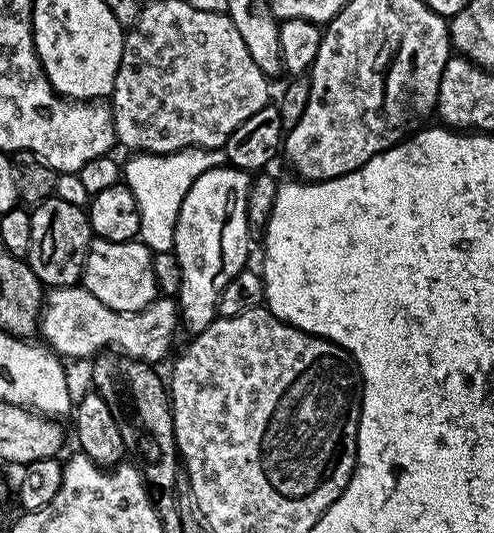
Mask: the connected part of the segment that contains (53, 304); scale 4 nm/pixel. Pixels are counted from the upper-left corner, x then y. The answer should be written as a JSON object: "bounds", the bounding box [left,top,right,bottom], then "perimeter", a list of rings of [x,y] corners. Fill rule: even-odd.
{"bounds":[40,284,180,364],"perimeter":[[[81,284],[51,289],[45,295],[40,319],[40,334],[41,337],[46,337],[44,339],[45,345],[66,360],[69,358],[90,360],[111,348],[117,348],[121,353],[127,354],[129,358],[141,358],[143,362],[158,364],[158,361],[169,352],[178,330],[180,331],[180,311],[178,303],[173,297],[159,296],[142,310],[118,314],[112,308],[100,304],[100,300],[96,300],[96,296],[92,296],[92,292],[88,292],[86,287]]]}

